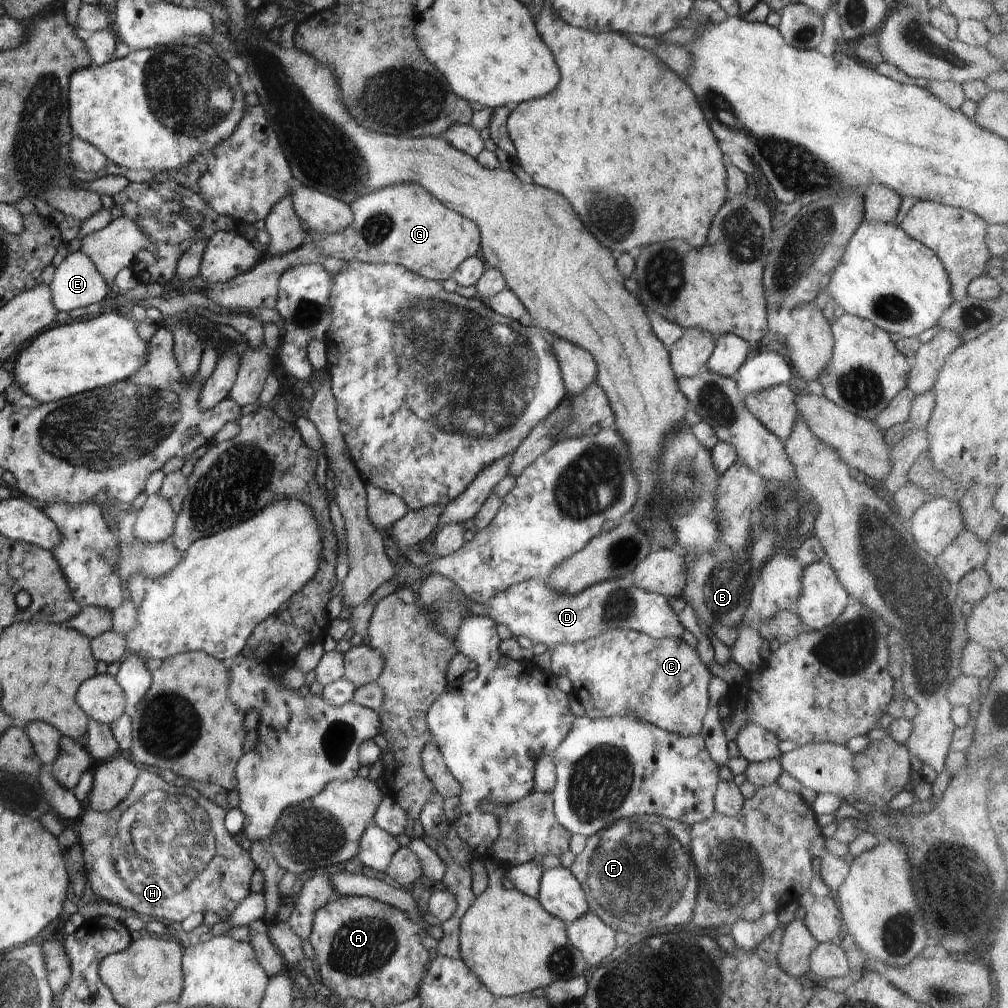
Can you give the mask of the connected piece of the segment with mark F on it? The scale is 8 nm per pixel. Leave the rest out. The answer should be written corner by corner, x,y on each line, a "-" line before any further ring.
646,814
620,820
587,837
584,850
575,856
570,870
586,895
588,910
614,932
626,932
630,936
644,930
690,923
698,892
698,872
690,848
690,827
680,821

